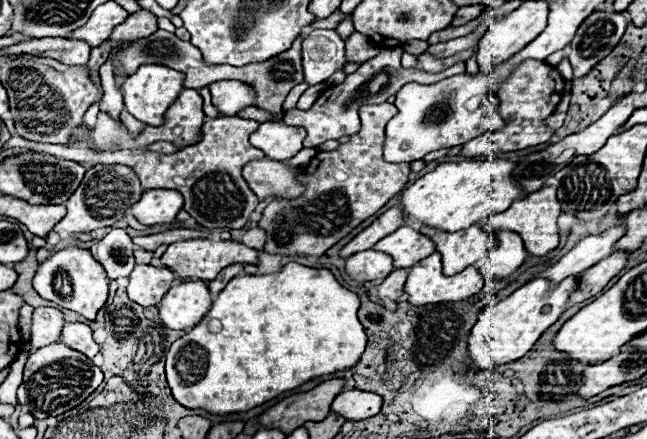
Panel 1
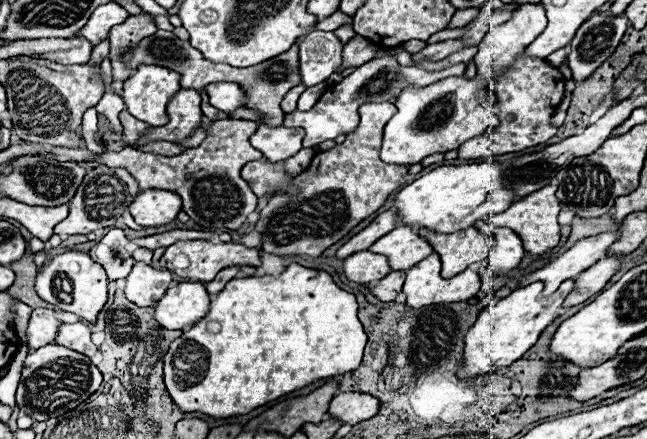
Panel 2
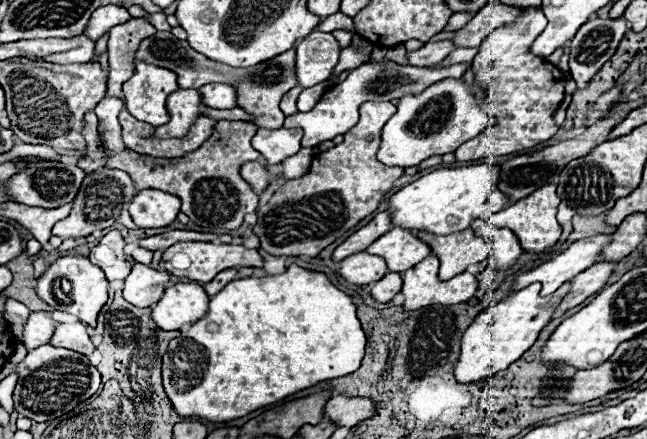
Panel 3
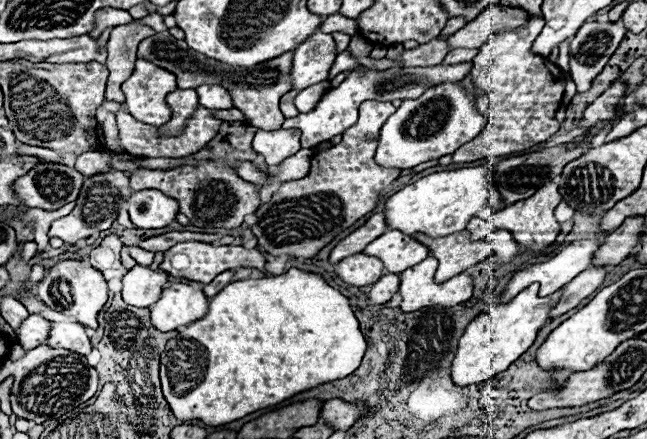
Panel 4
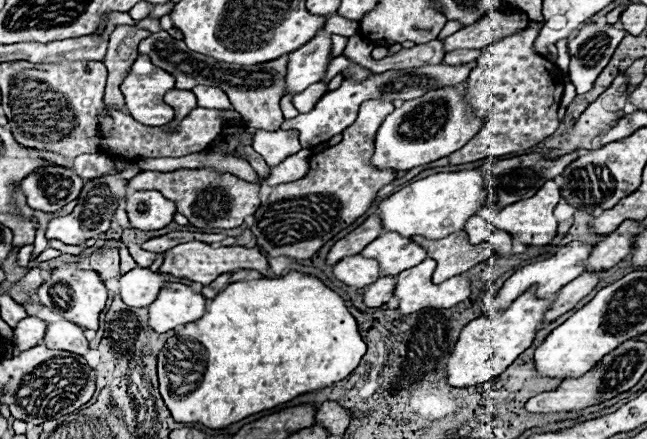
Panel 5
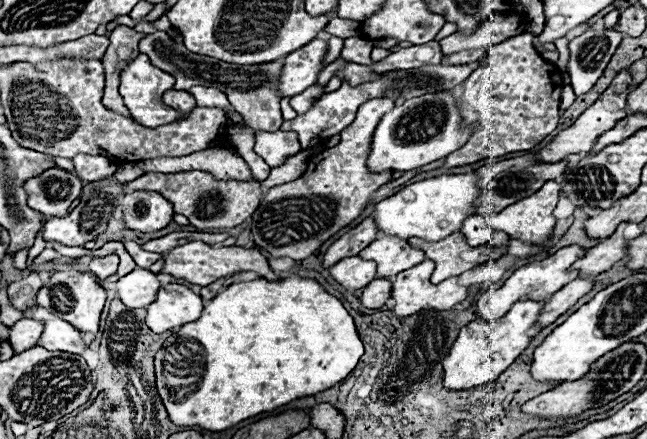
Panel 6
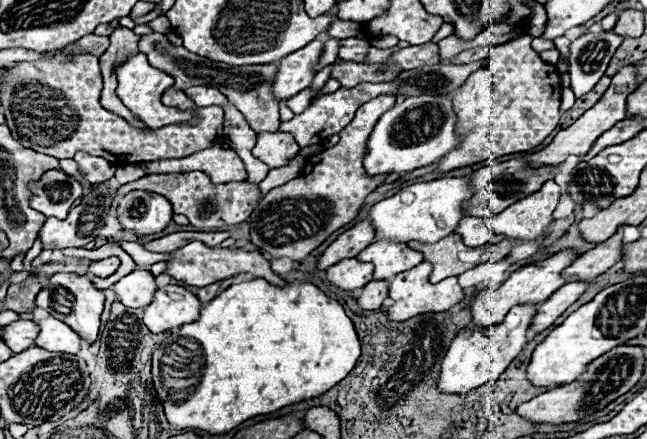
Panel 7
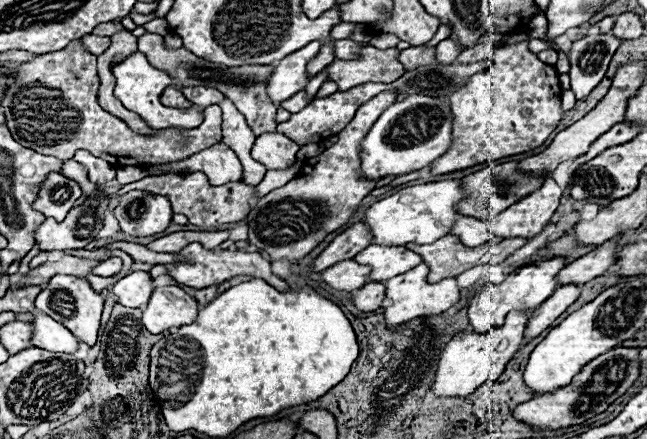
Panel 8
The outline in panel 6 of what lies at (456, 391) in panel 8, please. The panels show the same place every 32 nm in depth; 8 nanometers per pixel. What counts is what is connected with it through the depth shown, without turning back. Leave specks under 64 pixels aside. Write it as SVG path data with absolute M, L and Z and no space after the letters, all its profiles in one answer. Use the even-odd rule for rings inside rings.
M518 300L498 320L474 320L464 326L444 360L444 386L448 390L468 390L496 380L532 342L532 328L538 324L538 316L546 302Z

